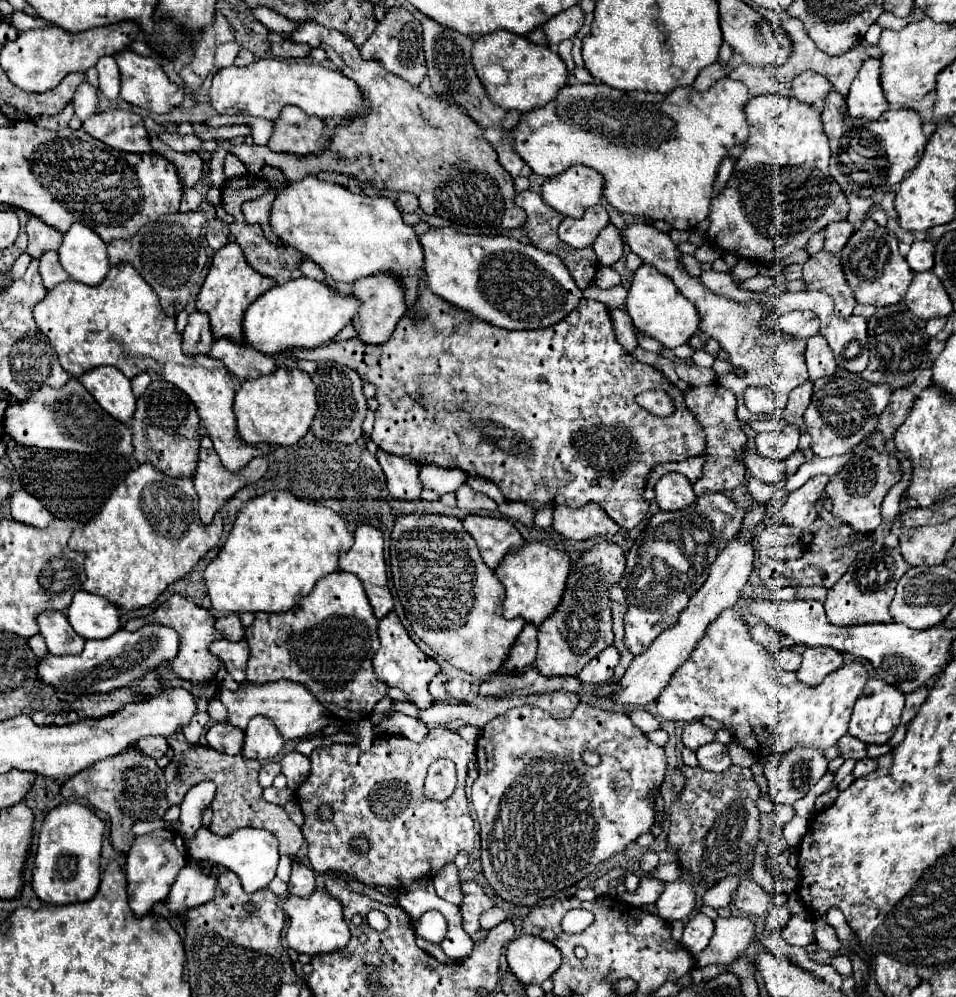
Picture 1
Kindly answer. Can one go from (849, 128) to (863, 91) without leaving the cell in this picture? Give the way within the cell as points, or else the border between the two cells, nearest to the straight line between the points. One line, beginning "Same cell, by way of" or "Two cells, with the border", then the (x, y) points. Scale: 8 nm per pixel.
Two cells, with the border (845, 96), (847, 103), (846, 115), (850, 116), (851, 118), (861, 118), (865, 119), (866, 121), (878, 120), (887, 110), (889, 110), (891, 106)

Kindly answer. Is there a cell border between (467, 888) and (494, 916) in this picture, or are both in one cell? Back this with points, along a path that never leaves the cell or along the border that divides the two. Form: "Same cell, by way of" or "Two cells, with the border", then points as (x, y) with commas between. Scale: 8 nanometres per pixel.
Two cells, with the border (484, 913), (495, 906)

